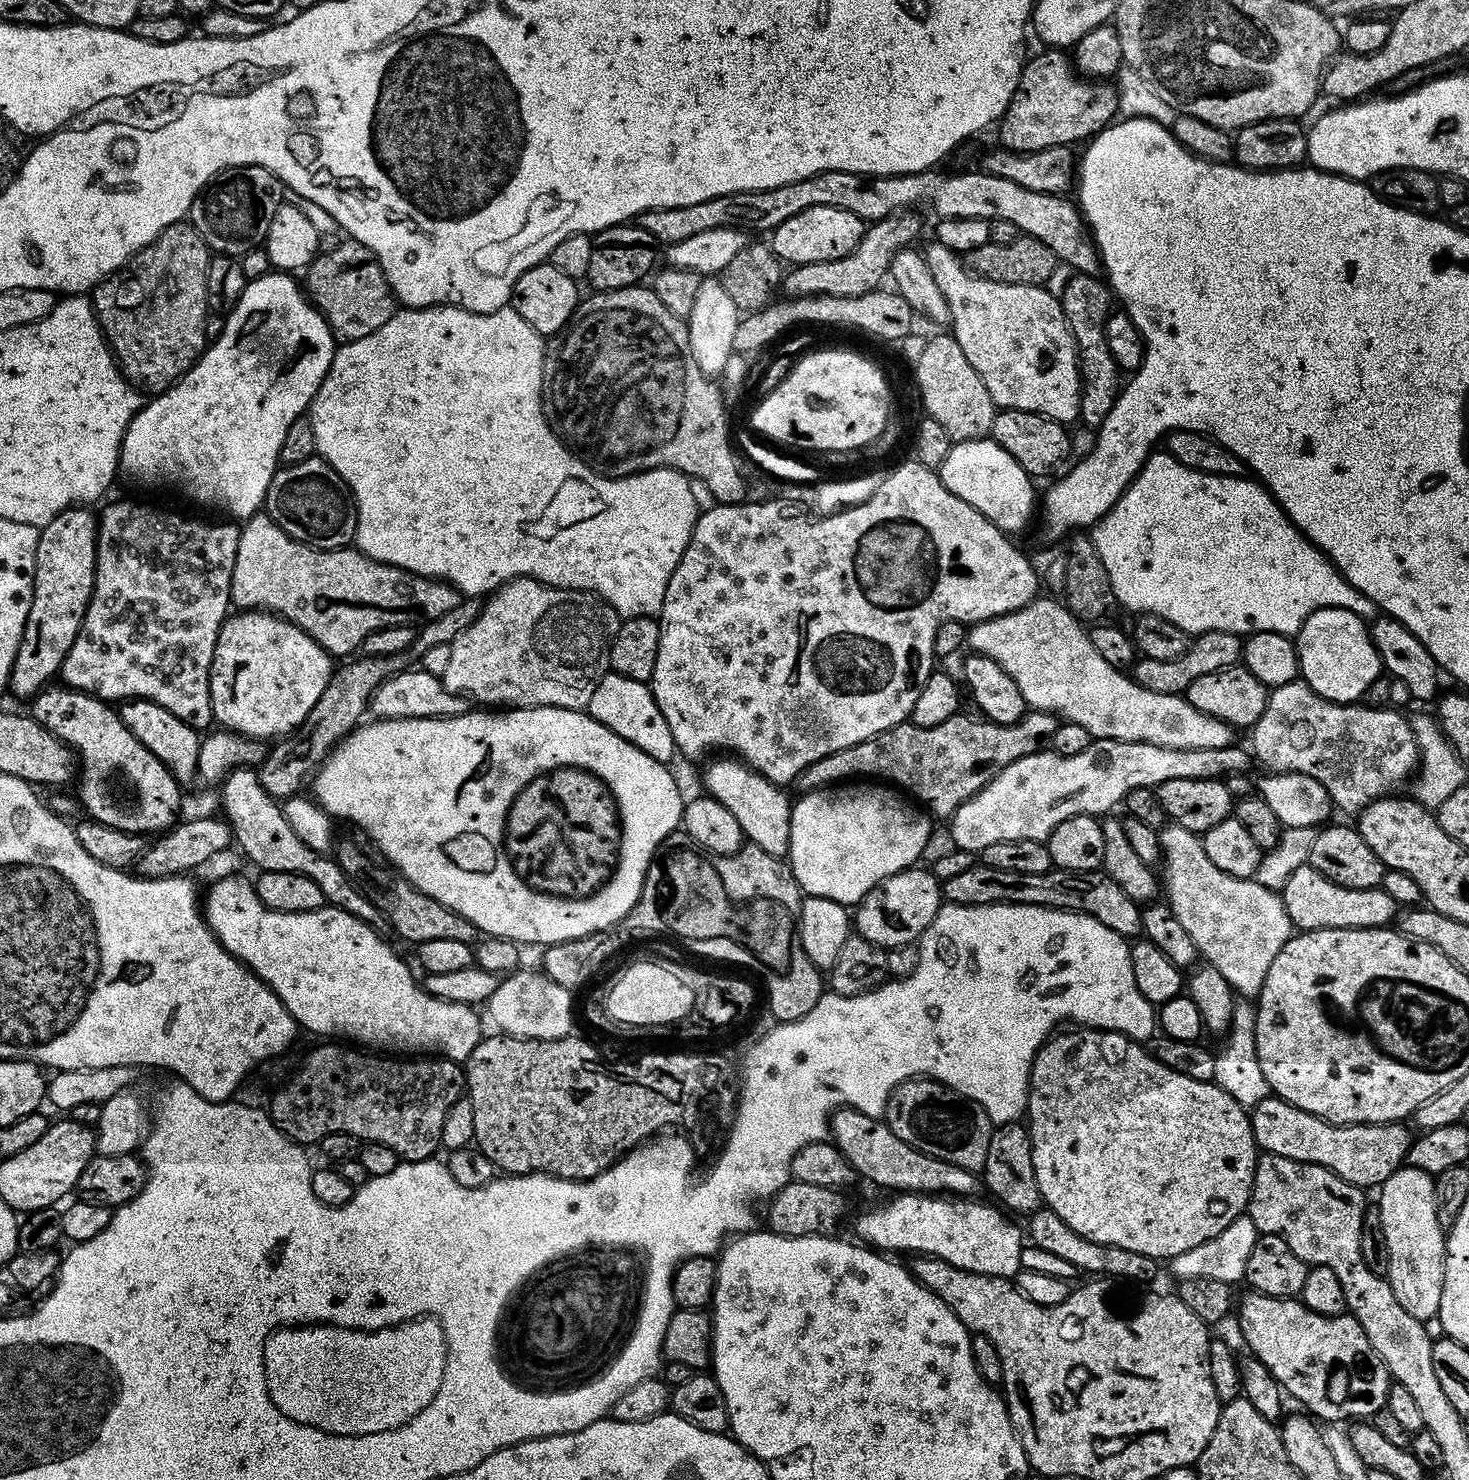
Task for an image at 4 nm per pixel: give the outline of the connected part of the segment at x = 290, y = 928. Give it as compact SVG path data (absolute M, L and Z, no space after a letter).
M224 876L209 890L205 900L203 897L202 915L208 921L208 929L216 935L216 941L232 956L235 956L240 963L249 968L263 984L267 984L272 989L273 994L284 1003L286 1010L295 1018L301 1029L309 1028L310 1031L317 1032L320 1038L343 1038L345 1041L355 1042L365 1049L379 1050L384 1054L403 1054L408 1058L428 1058L435 1054L437 1057L457 1062L467 1061L474 1046L478 1046L478 1042L482 1039L480 1020L476 1017L477 1009L473 1005L434 998L430 993L425 992L418 980L412 977L411 970L404 965L403 958L396 956L395 950L376 933L379 931L373 925L364 924L358 918L354 918L354 914L346 914L346 910L325 906L313 912L279 912L263 904L258 898L255 887L249 881L247 884L240 876Z

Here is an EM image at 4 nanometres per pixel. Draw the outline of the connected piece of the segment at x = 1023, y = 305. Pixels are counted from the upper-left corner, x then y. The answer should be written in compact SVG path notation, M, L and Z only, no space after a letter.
M932 242L928 249L923 249L922 255L924 261L930 266L930 274L934 274L934 282L938 282L938 290L942 290L942 294L948 303L948 314L950 317L951 339L958 342L958 346L962 350L962 354L966 354L966 358L970 358L970 366L974 366L974 370L978 370L978 374L982 378L982 382L986 382L986 390L990 390L990 398L997 409L1003 410L1013 408L1014 410L1026 410L1027 412L1037 412L1043 416L1054 418L1058 423L1068 426L1071 420L1074 421L1080 414L1080 390L1082 387L1082 369L1078 359L1078 349L1076 347L1076 339L1072 337L1072 332L1068 328L1068 319L1064 316L1064 307L1060 305L1059 299L1054 295L1051 296L1047 291L1047 287L1041 286L1010 286L1006 282L990 282L984 280L980 276L974 276L968 271L965 261L961 259L957 253L952 252L950 248Z

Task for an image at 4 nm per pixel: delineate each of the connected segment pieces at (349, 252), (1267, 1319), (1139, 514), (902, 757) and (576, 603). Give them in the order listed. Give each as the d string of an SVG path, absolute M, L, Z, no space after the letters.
M344 238L337 248L326 252L317 255L306 269L306 292L311 303L328 319L330 330L340 344L374 334L374 330L378 330L378 326L386 323L398 310L398 301L392 295L392 287L388 285L376 255L362 246L362 242L351 238Z
M1251 1290L1245 1293L1241 1300L1239 1297L1238 1312L1240 1308L1240 1332L1248 1343L1247 1351L1266 1366L1281 1389L1304 1407L1301 1409L1307 1410L1320 1422L1348 1419L1356 1422L1361 1418L1372 1418L1379 1408L1381 1411L1387 1405L1388 1368L1374 1346L1370 1346L1370 1338L1366 1338L1366 1330L1355 1316L1323 1316L1307 1308L1299 1298L1267 1296L1264 1292Z
M1160 450L1149 455L1148 461L1140 465L1140 472L1132 479L1132 485L1118 498L1118 502L1111 510L1096 521L1090 535L1098 554L1102 558L1102 566L1106 566L1106 574L1110 574L1110 586L1114 586L1117 605L1122 609L1129 608L1133 614L1148 613L1168 619L1174 626L1180 627L1189 634L1199 634L1210 630L1226 630L1237 634L1251 634L1253 632L1277 632L1283 636L1295 637L1301 626L1314 614L1323 608L1341 608L1358 614L1366 622L1376 619L1378 609L1376 603L1366 594L1362 594L1350 582L1346 582L1343 574L1333 566L1328 553L1314 546L1297 530L1294 522L1282 510L1282 506L1263 484L1244 476L1215 476L1198 470L1190 470L1182 466L1167 451Z
M1035 710L1025 711L1023 718L1013 724L993 724L983 718L971 720L964 715L954 715L942 722L942 726L929 728L911 722L896 724L890 730L866 738L866 742L818 758L818 762L800 773L798 784L807 793L853 778L877 776L877 781L892 786L901 784L906 791L913 792L933 817L950 818L962 802L981 792L994 777L1003 773L1006 766L1041 751L1051 741L1058 725L1057 717L1052 713Z
M518 576L491 593L483 601L476 621L454 638L450 663L442 677L444 685L459 696L467 696L475 703L477 700L480 706L587 709L598 682L609 671L610 646L620 622L621 617L607 600L601 600L595 592L554 588L531 576Z

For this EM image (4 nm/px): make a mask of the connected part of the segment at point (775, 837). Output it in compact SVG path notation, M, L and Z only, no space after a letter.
M720 760L717 764L712 764L704 772L704 784L707 795L713 796L718 802L722 802L722 806L726 806L726 810L730 810L730 814L734 814L734 818L738 818L738 826L742 826L747 843L758 846L762 850L766 850L766 854L787 857L788 847L790 846L790 826L792 804L783 787L779 784L772 784L764 779L763 776L752 771L747 763L735 762L731 764L728 760Z

